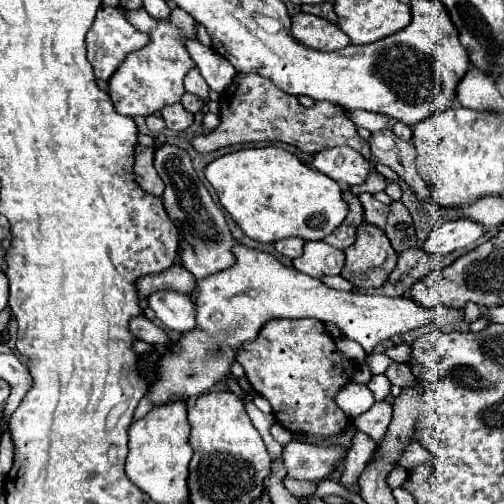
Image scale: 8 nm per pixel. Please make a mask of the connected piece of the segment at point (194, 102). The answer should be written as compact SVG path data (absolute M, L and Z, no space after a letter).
M184 94L182 96L182 100L180 100L180 104L188 110L188 112L192 112L192 114L196 114L196 112L200 112L202 110L202 106L204 106L204 100L202 98L198 98L198 96L194 96L194 94Z

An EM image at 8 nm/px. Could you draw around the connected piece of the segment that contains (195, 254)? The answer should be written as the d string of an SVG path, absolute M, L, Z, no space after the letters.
M164 144L154 154L154 168L166 184L166 190L162 194L164 208L180 230L182 264L196 276L196 280L202 280L210 274L216 274L232 266L234 256L230 254L230 248L236 244L236 240L230 234L222 210L218 208L218 204L208 194L206 186L196 176L190 156L182 148Z

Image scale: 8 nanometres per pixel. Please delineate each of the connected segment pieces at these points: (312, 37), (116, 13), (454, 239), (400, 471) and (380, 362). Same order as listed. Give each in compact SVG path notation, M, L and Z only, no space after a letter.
M304 12L292 16L292 34L304 46L322 52L334 52L350 44L350 38L336 24Z
M102 4L102 6L98 8L98 14L96 14L96 20L94 20L92 28L90 28L88 34L86 34L88 62L92 64L96 78L108 82L110 76L116 72L116 68L124 62L124 58L126 58L130 52L136 52L136 50L144 48L148 42L150 42L150 36L144 34L144 32L140 32L138 28L134 28L134 26L128 22L124 8Z
M458 220L458 222L442 222L422 244L422 250L426 254L434 256L448 256L458 248L466 248L474 244L484 234L482 226L470 220Z
M394 466L392 472L386 476L386 482L388 482L388 486L394 490L394 488L400 488L406 478L408 478L408 472L406 472L402 466Z
M384 352L382 354L370 354L366 358L368 366L372 368L372 374L378 374L378 368L388 368L392 364L392 358L388 358Z

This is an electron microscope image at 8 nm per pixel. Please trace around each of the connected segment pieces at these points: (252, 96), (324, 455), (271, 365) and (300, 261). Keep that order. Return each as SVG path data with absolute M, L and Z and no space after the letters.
M236 74L234 82L220 96L220 124L208 134L194 136L190 144L198 152L214 152L222 146L246 144L246 142L284 142L300 148L302 152L315 154L336 146L350 146L366 158L372 158L368 140L360 138L354 122L346 110L332 102L314 102L312 108L304 108L296 96L282 92L270 80L260 74Z
M292 440L284 446L284 464L288 468L288 476L300 480L322 480L334 470L334 462L344 454L340 448L316 448L310 444L302 444Z
M274 318L262 326L256 340L240 346L236 360L244 366L246 378L256 394L272 404L276 420L292 434L304 432L320 438L346 428L348 418L334 406L334 394L352 380L356 364L336 350L332 336L324 330L320 320Z
M322 240L306 242L304 254L300 258L294 258L292 264L296 270L312 278L334 276L334 274L340 274L344 268L344 252Z

